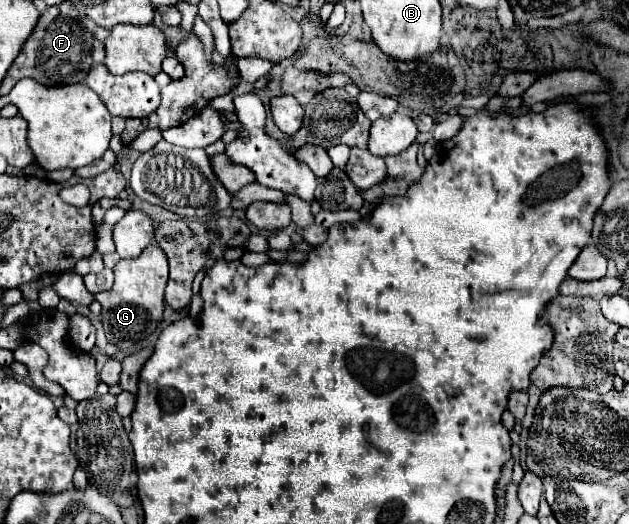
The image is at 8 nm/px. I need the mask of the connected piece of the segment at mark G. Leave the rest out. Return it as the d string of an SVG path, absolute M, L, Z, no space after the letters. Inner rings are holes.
M149 245L135 259L121 259L115 267L115 285L107 293L97 293L95 299L103 305L103 329L115 337L115 345L123 351L147 339L159 325L165 301L163 291L167 285L167 257L159 245Z

